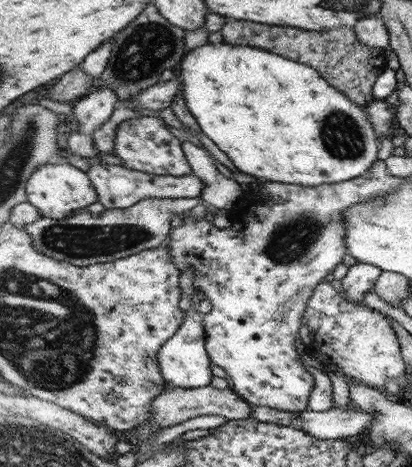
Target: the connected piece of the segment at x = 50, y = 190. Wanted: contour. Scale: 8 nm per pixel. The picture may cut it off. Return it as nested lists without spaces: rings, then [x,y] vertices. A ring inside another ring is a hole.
[[[70,162],[65,164],[52,164],[39,167],[31,176],[28,184],[29,202],[36,205],[45,218],[53,220],[65,219],[74,216],[81,210],[86,210],[89,205],[100,201],[100,193],[90,179],[88,172],[75,167]]]

